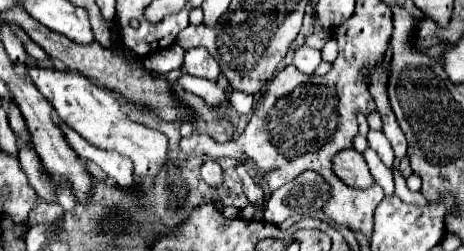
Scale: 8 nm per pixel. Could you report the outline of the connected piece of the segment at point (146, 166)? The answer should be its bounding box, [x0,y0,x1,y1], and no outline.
[28,66,168,176]

